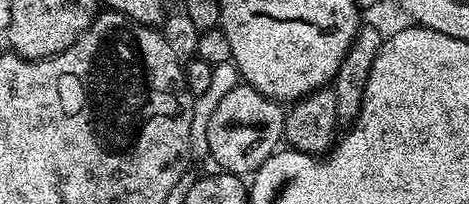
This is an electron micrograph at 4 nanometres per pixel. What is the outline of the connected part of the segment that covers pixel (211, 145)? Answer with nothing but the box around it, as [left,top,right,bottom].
[207,85,285,177]

